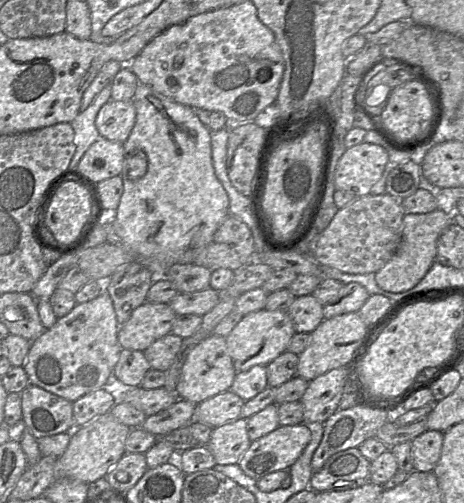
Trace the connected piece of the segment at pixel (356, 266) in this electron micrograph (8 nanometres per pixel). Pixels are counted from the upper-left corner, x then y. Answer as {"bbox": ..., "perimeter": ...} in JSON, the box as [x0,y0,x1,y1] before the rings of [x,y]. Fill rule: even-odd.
{"bbox":[313,193,404,274],"perimeter":[[[388,193],[355,197],[338,209],[330,224],[319,235],[313,260],[349,274],[376,273],[395,254],[402,237],[404,212],[399,198]]]}

